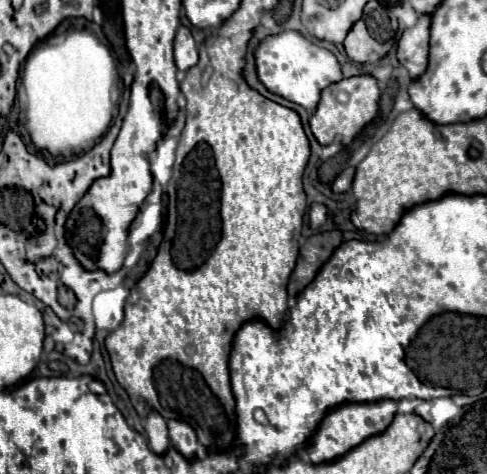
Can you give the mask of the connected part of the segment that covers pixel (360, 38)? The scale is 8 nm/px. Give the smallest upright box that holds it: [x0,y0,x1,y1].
[345,20,389,62]

